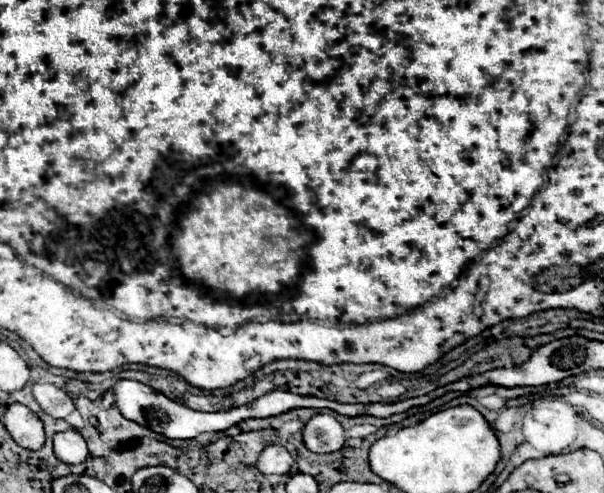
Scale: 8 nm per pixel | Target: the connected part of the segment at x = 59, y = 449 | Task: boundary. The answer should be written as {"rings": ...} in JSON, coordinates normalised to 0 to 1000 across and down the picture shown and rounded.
{"rings":[[[116,868],[89,884],[89,921],[109,941],[132,941],[146,929],[146,905],[132,876]]]}

